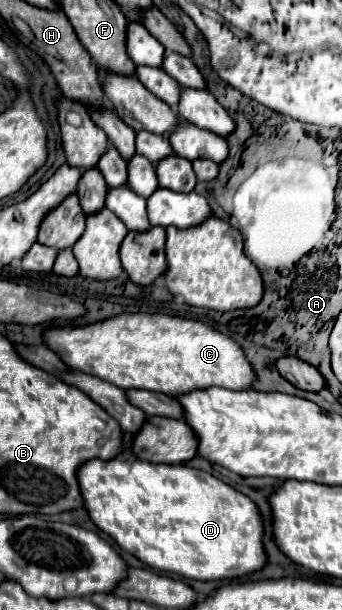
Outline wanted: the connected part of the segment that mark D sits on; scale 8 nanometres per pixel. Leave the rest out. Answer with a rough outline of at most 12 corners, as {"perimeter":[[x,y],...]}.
{"perimeter":[[92,460],[94,524],[154,570],[266,566],[258,506],[182,464]]}

